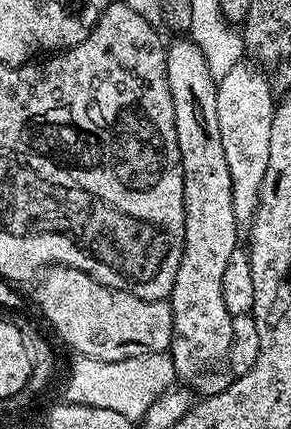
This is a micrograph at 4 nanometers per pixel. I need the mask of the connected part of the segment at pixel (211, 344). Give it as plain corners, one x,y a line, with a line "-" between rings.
173,38
165,50
167,82
173,95
175,110
175,134
179,142
179,154
183,162
183,202
185,203
185,249
175,274
175,286
167,298
173,315
173,342
171,355
176,379
188,386
198,397
208,398
227,390
234,380
231,370
231,322
233,316
227,314
223,302
223,273
231,254
239,246
235,218
235,206
231,200
231,170
227,167
227,154
223,154
223,138
219,134
219,114
215,114
217,81
211,70
207,70
207,58
194,40

